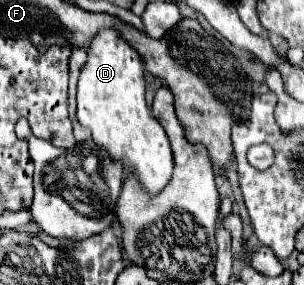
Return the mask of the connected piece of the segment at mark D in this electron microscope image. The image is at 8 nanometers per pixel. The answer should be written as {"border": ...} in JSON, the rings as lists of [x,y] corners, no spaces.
{"border":[[[117,28],[99,30],[89,46],[87,60],[79,74],[77,84],[77,118],[79,122],[91,130],[91,138],[95,144],[103,146],[113,160],[119,160],[125,166],[125,172],[135,172],[149,194],[159,194],[163,186],[169,182],[173,172],[173,152],[167,140],[163,126],[151,116],[145,104],[145,68],[141,56],[131,48],[131,44],[121,36]]]}

